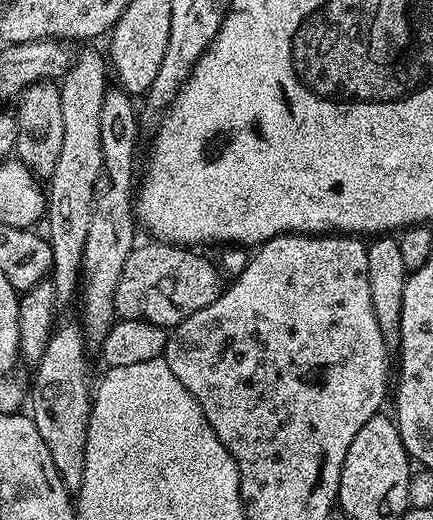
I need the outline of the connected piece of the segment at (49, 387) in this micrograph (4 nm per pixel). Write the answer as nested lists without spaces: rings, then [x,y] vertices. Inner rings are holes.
[[[79,324],[53,328],[45,353],[35,362],[34,392],[30,397],[30,416],[38,435],[50,450],[50,459],[58,467],[58,475],[69,491],[78,491],[84,482],[86,435],[92,414],[94,377],[88,374],[89,342]],[[36,393],[36,394],[35,394]]]

